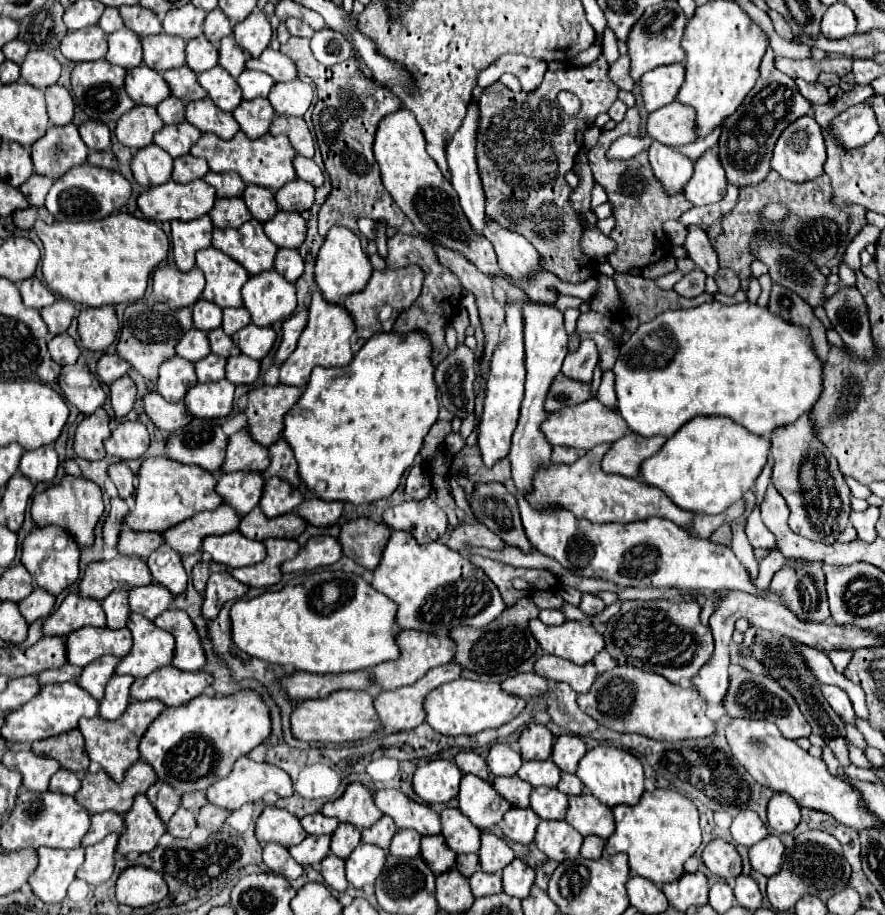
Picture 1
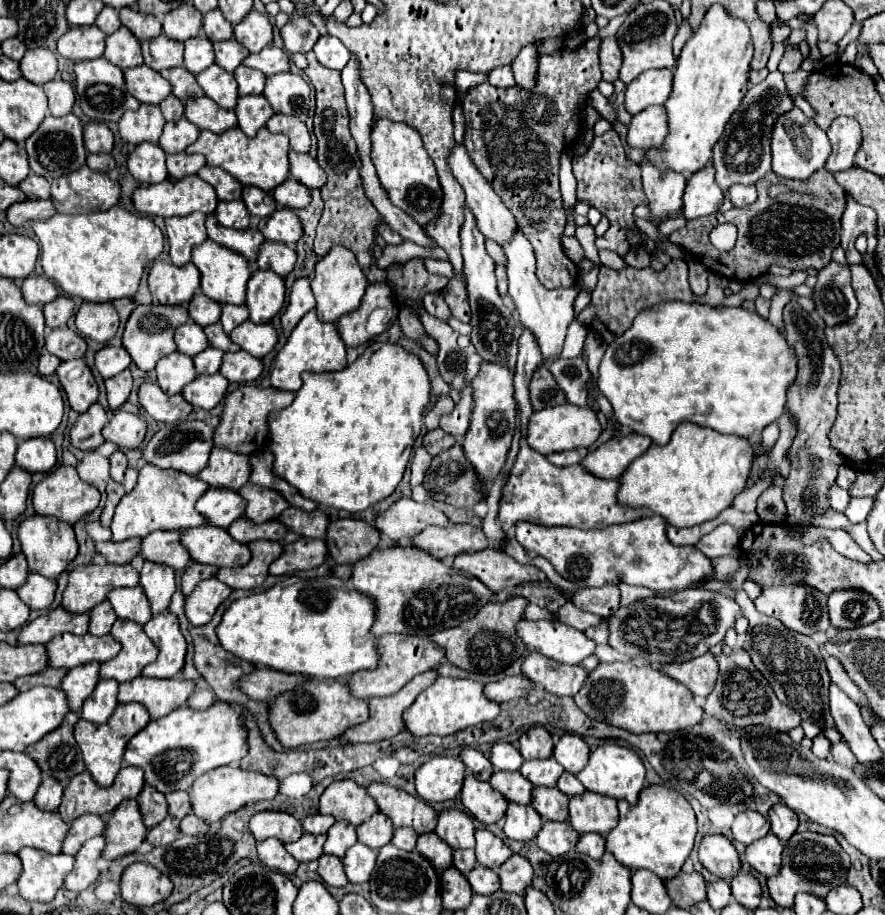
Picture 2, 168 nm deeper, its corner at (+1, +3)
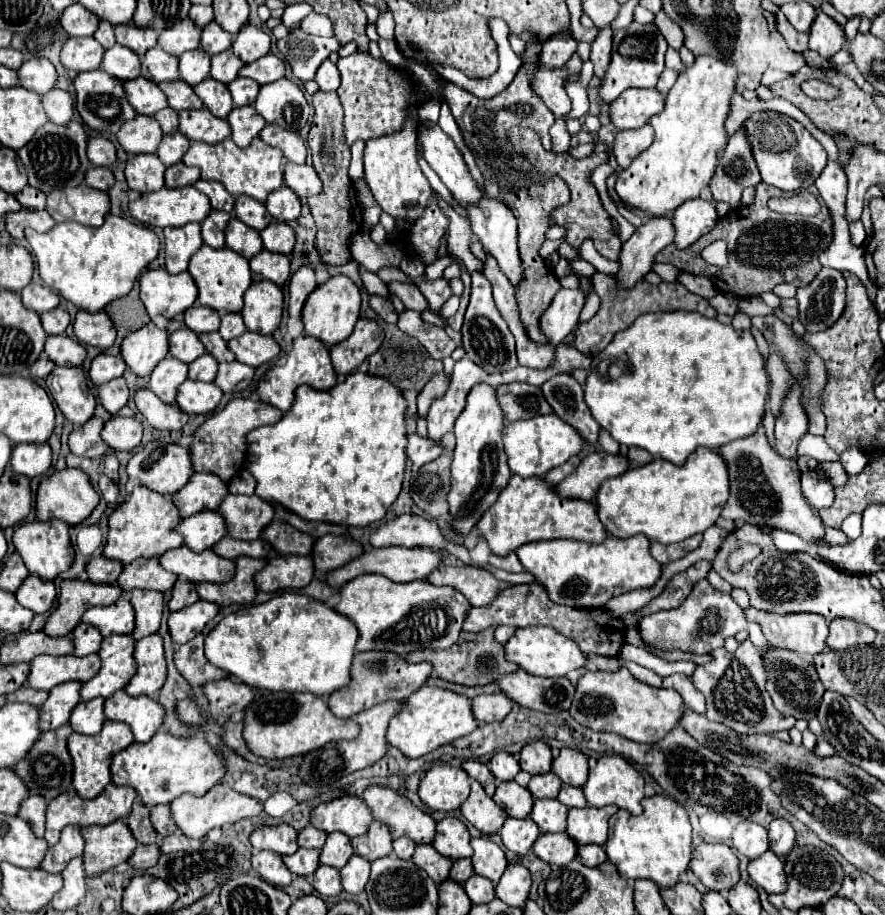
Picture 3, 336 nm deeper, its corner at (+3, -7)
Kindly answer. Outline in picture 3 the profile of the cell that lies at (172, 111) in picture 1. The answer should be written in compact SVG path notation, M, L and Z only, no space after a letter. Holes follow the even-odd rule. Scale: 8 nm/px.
M163 108L163 110L159 110L159 112L155 114L155 120L159 122L159 126L161 126L161 130L163 130L165 134L173 134L173 132L179 130L179 116L177 116L177 112L175 112L173 108Z

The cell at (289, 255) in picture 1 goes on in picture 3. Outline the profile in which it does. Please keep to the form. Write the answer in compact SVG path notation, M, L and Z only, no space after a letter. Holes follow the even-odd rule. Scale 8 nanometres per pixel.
M261 250L257 256L249 260L253 280L265 278L283 286L289 278L289 258L285 254L273 254L269 250Z

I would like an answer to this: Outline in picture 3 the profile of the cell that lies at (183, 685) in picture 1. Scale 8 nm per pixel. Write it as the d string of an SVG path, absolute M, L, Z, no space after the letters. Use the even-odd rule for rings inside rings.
M117 690L117 694L105 700L103 712L107 720L129 724L135 742L149 742L161 728L165 716L165 710L159 706L157 700L149 696L133 698L125 690Z

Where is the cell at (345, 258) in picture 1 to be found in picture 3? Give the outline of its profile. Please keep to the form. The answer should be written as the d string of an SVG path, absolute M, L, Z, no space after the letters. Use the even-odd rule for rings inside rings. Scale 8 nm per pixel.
M333 276L325 284L317 286L305 306L303 306L303 324L305 324L305 334L313 336L321 342L325 342L329 348L341 340L345 340L353 328L355 322L359 320L359 306L361 306L361 296L359 288L347 278L347 276Z

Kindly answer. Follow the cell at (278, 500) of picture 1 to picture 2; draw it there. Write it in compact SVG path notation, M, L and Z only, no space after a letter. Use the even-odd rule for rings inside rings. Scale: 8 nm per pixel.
M247 482L239 494L247 498L247 512L245 516L255 524L263 524L271 518L277 518L289 504L279 496L279 492L271 492L271 488L259 488L257 484Z

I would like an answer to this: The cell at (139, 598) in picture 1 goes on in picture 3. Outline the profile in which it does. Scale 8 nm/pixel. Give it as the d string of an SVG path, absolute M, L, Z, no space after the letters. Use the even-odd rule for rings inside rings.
M119 598L111 606L89 608L81 618L81 622L95 626L101 636L131 634L133 620L135 620L133 606L131 606L131 602L127 598Z

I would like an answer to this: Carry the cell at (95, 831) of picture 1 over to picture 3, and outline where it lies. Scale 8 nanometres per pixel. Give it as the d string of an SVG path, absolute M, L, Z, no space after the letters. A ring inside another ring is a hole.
M65 826L65 830L61 832L61 840L55 846L49 846L39 868L51 874L63 872L63 868L71 858L83 854L83 846L85 846L85 840L81 838L79 828Z

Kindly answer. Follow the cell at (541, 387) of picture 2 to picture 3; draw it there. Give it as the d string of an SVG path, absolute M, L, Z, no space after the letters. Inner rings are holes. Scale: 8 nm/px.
M523 382L501 384L495 388L495 394L501 406L501 412L505 414L505 420L509 422L551 412L541 390L531 384L523 384Z

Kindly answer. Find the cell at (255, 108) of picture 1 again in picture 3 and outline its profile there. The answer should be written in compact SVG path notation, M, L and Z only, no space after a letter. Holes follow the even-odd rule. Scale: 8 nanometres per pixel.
M241 106L241 108L233 108L229 118L227 118L229 126L231 126L231 138L239 148L247 148L251 144L251 140L265 128L265 120L257 114L257 110L253 106Z

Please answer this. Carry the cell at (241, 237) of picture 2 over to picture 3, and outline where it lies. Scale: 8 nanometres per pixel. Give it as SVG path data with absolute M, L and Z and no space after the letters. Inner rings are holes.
M211 210L209 216L201 222L201 238L203 238L205 244L209 244L213 248L223 248L225 246L227 216L231 216L231 214Z

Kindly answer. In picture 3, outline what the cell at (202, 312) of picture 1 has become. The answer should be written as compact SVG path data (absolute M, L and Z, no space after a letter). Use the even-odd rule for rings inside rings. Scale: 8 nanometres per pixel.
M195 304L185 312L187 328L191 328L197 334L219 330L219 322L221 322L219 314L213 308L205 308L201 304Z

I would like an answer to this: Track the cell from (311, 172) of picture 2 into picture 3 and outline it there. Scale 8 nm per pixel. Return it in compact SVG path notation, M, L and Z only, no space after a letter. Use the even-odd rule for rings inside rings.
M287 162L283 180L285 180L285 186L289 186L299 198L309 198L321 192L321 180L317 172L307 164L299 166L299 164Z

